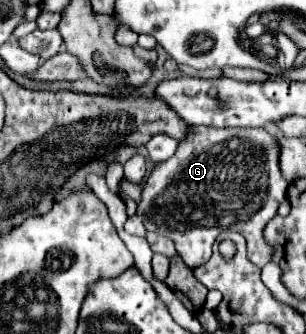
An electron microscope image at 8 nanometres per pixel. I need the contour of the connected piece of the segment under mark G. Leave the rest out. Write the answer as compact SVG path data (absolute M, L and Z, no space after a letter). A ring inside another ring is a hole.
M190 127L188 139L178 145L176 153L174 153L170 159L162 161L162 163L158 163L158 165L154 167L152 175L148 177L148 181L146 181L146 185L144 185L142 201L138 203L136 213L142 217L146 231L154 231L154 233L160 233L160 235L170 237L170 239L176 243L176 251L186 259L184 263L188 263L188 267L192 267L192 269L210 259L210 255L212 255L212 243L214 243L214 239L216 239L224 229L242 233L242 235L248 239L248 259L250 259L252 263L256 263L258 267L264 267L266 263L270 263L272 247L270 247L268 241L264 239L262 231L264 231L266 223L268 223L272 217L278 215L278 207L280 207L280 203L282 203L284 197L286 197L286 187L288 187L288 183L284 181L284 177L280 175L280 169L278 169L278 143L276 143L276 139L274 139L272 135L268 135L268 131L264 131L264 129L210 129L210 127Z

